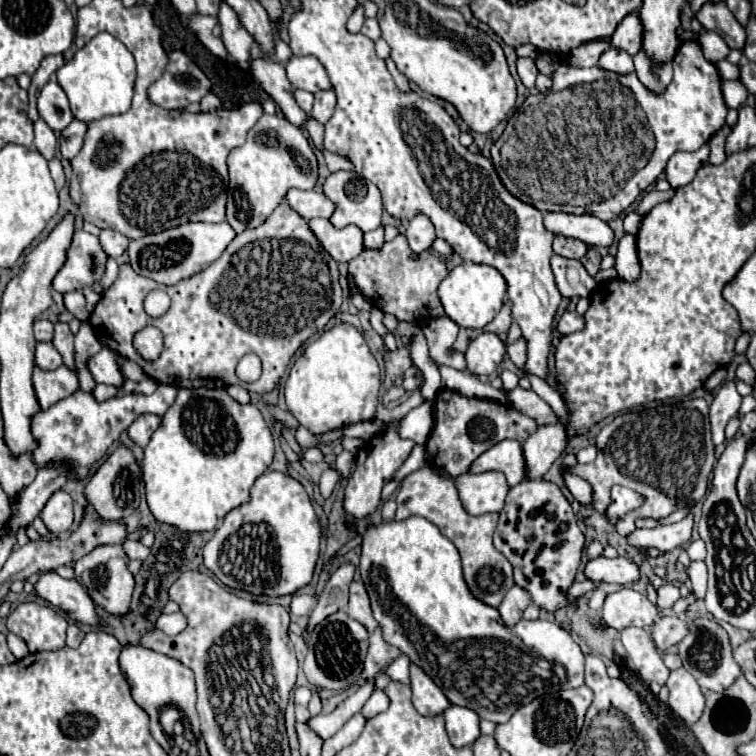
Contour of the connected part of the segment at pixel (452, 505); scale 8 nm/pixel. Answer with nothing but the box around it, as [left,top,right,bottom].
[397,467,515,607]

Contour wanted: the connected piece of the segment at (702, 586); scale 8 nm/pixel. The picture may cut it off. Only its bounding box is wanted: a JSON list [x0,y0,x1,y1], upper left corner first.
[687,561,707,599]

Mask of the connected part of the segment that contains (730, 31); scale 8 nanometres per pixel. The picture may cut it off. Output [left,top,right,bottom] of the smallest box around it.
[697,3,747,49]

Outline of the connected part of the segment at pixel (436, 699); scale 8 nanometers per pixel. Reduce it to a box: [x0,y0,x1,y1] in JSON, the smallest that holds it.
[409,663,451,717]

